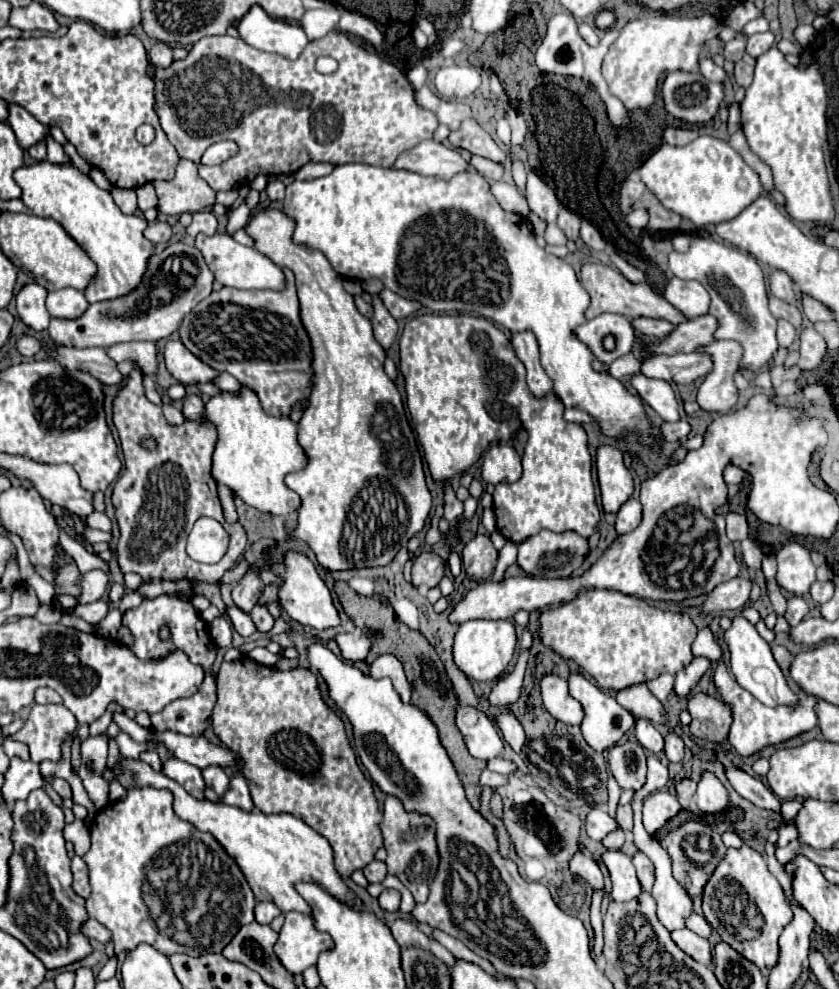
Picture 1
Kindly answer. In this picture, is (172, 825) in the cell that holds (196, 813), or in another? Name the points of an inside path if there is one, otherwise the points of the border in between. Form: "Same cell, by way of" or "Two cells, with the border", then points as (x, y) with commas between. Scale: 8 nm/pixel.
Two cells, with the border (133, 788), (150, 786), (170, 790), (174, 796), (173, 808), (175, 814), (179, 818), (193, 824), (197, 830), (210, 832), (231, 856)

